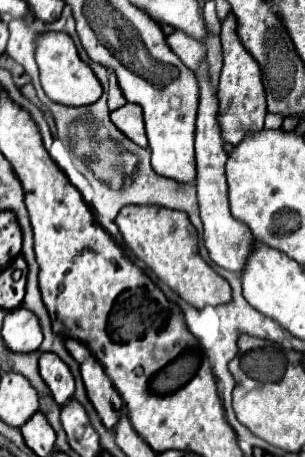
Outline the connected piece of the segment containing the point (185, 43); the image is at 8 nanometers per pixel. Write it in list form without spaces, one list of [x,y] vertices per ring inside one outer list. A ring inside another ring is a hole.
[[[174,31],[172,35],[166,37],[170,49],[182,59],[184,65],[188,65],[192,71],[196,71],[204,61],[206,61],[206,47],[204,43],[180,33],[180,31]]]

